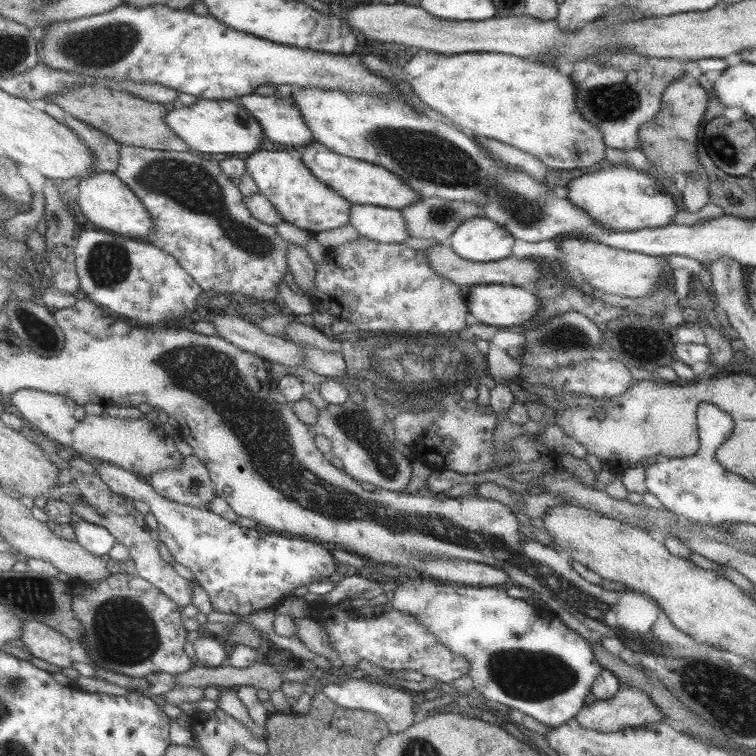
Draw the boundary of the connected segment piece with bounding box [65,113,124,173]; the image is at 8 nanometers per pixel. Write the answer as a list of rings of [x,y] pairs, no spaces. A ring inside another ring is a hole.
[[[67,113],[65,117],[66,124],[74,128],[87,141],[87,145],[95,150],[95,169],[100,173],[115,173],[121,165],[124,144],[72,114]]]

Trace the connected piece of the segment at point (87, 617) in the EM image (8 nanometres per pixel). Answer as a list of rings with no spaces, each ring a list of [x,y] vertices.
[[[115,572],[114,575],[109,576],[110,580],[102,580],[102,582],[96,582],[96,584],[90,584],[92,582],[78,582],[76,586],[76,592],[74,592],[74,608],[77,614],[77,617],[85,624],[87,628],[85,636],[85,641],[82,646],[86,650],[86,655],[88,656],[88,661],[92,662],[95,666],[101,666],[102,668],[107,668],[108,670],[116,670],[122,673],[126,673],[130,677],[144,678],[148,675],[154,675],[155,673],[170,673],[173,675],[184,674],[185,672],[191,671],[196,665],[196,657],[191,657],[188,652],[186,652],[186,642],[188,642],[188,634],[190,631],[187,629],[185,624],[185,613],[184,609],[180,604],[177,604],[167,593],[162,592],[160,588],[156,588],[152,582],[142,578],[136,572],[126,573],[126,572]]]

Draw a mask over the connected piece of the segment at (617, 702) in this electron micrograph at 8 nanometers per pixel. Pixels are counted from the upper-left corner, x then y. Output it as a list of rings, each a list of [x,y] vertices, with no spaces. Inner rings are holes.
[[[621,686],[616,696],[584,705],[575,719],[582,728],[607,733],[664,721],[652,699],[633,686]]]

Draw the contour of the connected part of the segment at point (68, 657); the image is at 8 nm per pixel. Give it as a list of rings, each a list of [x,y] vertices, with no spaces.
[[[25,621],[21,640],[38,658],[62,668],[75,666],[75,661],[72,659],[73,638],[45,622]]]

